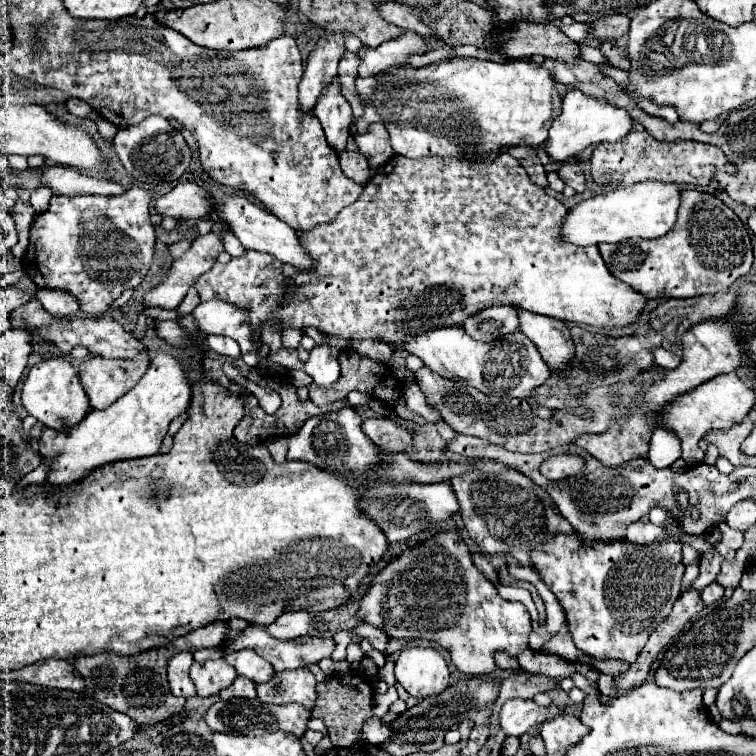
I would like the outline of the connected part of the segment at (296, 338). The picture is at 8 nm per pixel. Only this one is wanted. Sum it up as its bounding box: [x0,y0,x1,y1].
[281,330,301,352]

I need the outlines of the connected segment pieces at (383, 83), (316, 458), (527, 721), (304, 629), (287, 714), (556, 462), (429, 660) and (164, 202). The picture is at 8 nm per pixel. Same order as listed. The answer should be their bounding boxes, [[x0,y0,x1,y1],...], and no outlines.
[[353,58,561,160],[287,406,379,474],[499,698,563,736],[265,610,317,640],[205,698,311,738],[541,454,585,480],[395,646,449,698],[155,182,211,218]]

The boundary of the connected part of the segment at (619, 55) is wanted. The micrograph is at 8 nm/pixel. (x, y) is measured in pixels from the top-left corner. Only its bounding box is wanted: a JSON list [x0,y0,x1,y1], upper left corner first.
[599,40,629,70]

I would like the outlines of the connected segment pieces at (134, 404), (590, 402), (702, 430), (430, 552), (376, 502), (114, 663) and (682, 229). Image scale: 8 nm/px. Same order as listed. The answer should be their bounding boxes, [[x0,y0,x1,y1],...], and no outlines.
[[39,350,193,486],[415,366,615,454],[659,372,755,466],[359,532,531,676],[365,482,461,542],[73,622,227,726],[599,190,753,300]]

